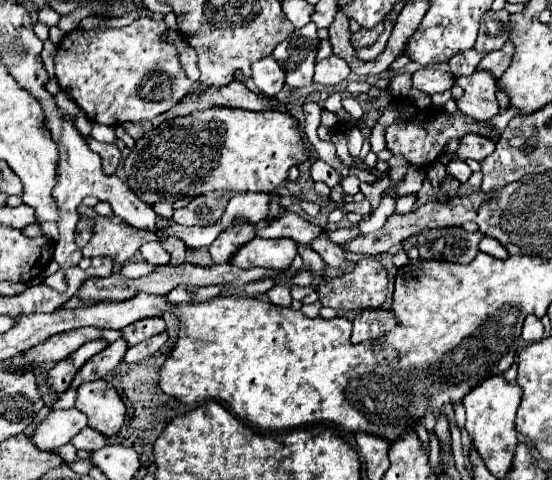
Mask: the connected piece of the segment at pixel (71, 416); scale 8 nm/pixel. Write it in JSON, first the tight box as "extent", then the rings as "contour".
{"extent":[31,408,87,452],"contour":[[[77,408],[53,410],[41,424],[37,424],[31,442],[43,452],[53,452],[55,448],[65,446],[85,426],[87,426],[87,416]]]}

